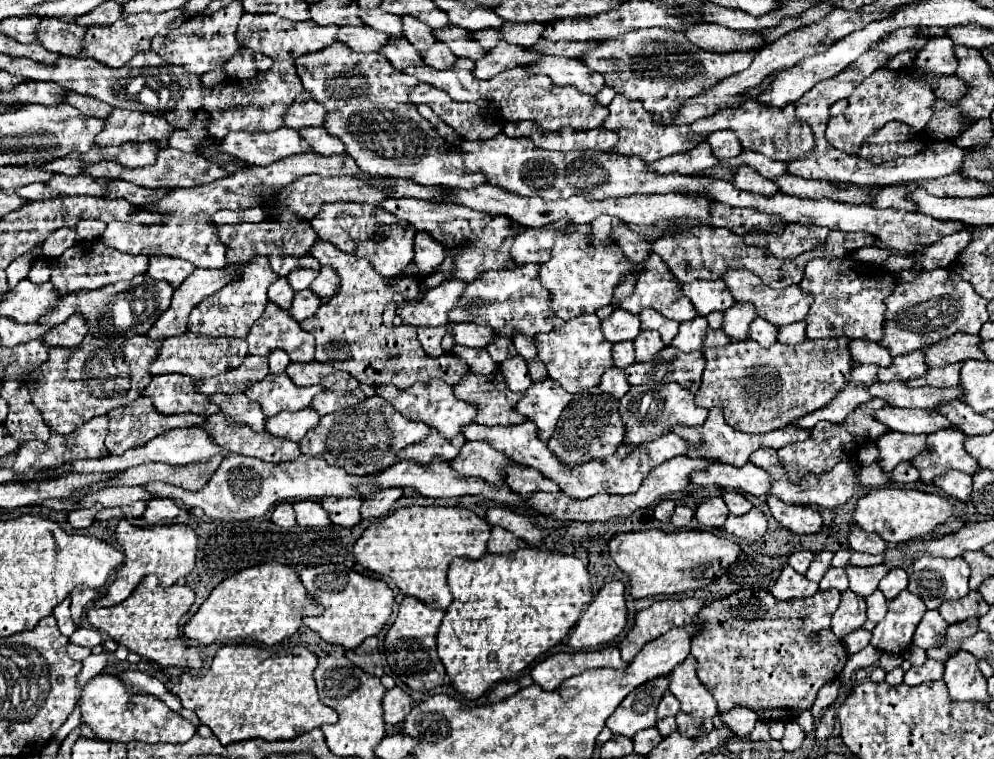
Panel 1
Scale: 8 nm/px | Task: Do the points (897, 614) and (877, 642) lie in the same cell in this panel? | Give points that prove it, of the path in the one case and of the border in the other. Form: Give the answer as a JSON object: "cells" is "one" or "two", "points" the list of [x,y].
{"cells":"one","points":[[878,634]]}

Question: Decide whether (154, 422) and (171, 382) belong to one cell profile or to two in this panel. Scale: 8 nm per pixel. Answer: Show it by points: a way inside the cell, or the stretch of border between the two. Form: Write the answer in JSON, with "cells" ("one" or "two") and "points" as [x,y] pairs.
{"cells":"two","points":[[143,394],[152,399],[152,401],[154,402],[154,407],[156,407],[158,413],[163,413],[164,415],[195,413],[206,416]]}

